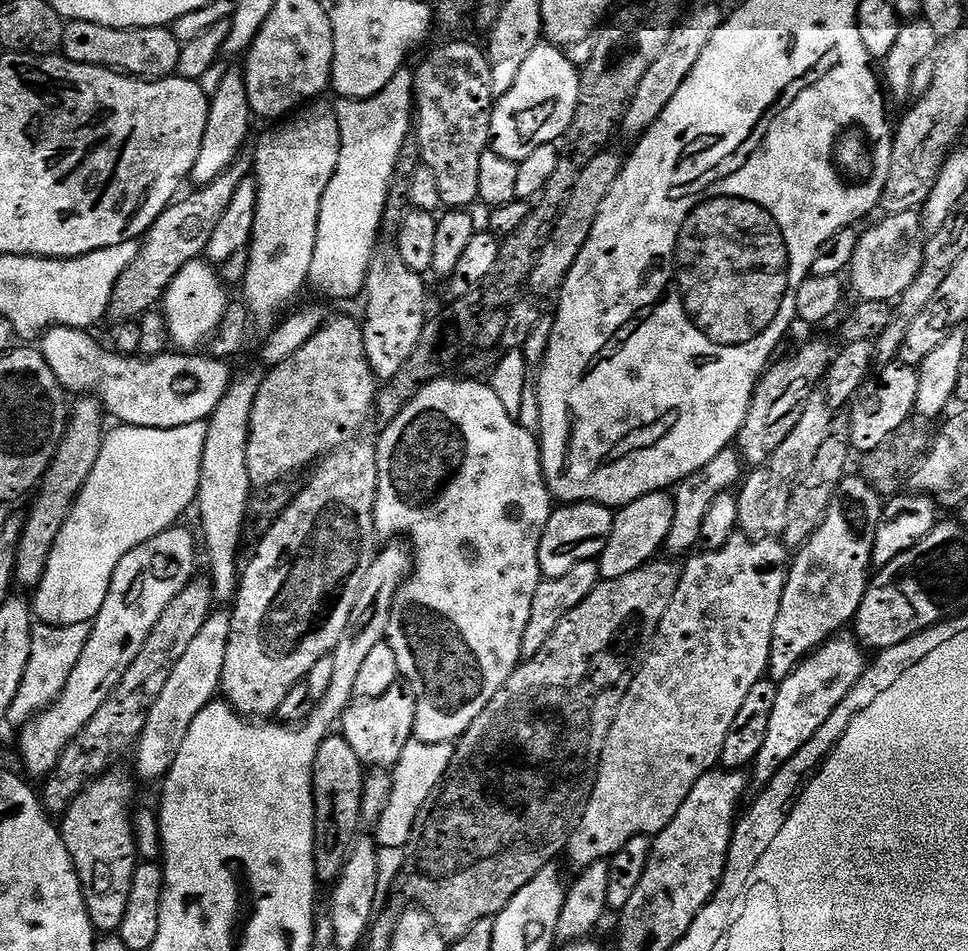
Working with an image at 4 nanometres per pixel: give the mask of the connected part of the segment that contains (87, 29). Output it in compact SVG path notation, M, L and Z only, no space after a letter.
M73 20L65 23L59 51L71 64L110 68L117 74L150 81L163 80L175 73L181 47L167 27L107 28Z

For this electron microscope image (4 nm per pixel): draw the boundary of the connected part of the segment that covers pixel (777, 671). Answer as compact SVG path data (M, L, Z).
M859 479L850 480L832 497L830 506L824 511L824 519L820 521L812 537L795 553L796 561L793 564L791 561L787 569L784 593L778 606L778 618L774 622L766 673L767 679L773 682L785 680L811 652L844 630L847 624L849 627L855 621L856 612L864 600L864 593L868 590L870 583L868 568L870 569L872 564L872 544L876 540L876 524L872 522L868 524L868 519L871 518L872 512L882 508L882 504L867 484Z

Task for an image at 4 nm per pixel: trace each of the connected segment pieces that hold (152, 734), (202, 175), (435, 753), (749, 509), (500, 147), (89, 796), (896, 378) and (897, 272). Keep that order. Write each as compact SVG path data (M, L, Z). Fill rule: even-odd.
M213 611L206 626L198 630L198 638L190 642L190 647L186 654L182 654L178 666L174 666L166 686L162 686L162 694L158 694L154 706L150 706L146 726L134 749L136 772L142 779L163 781L170 766L174 766L174 758L178 758L178 750L182 750L182 741L190 731L190 722L198 718L198 714L207 704L217 699L221 691L220 679L226 662L226 646L231 629L229 613Z
M228 72L220 80L216 93L211 93L208 106L208 117L206 118L206 130L199 144L198 154L191 166L189 181L195 187L208 185L218 178L225 170L241 155L244 139L248 136L248 120L250 121L250 109L248 106L248 95L244 90L243 73Z
M415 738L408 741L400 760L395 768L391 769L392 790L388 794L384 811L380 813L380 818L374 825L374 839L381 849L403 849L407 845L420 818L422 806L426 806L426 802L440 786L448 768L451 767L448 756L453 749L452 744L423 744Z
M810 398L800 412L798 422L792 427L786 441L782 442L765 463L753 467L750 476L745 477L736 494L737 529L747 537L760 540L777 537L783 529L789 499L796 483L805 470L810 468L826 438L831 435L834 410L819 399ZM772 536L772 537L764 537Z
M537 46L522 62L514 86L506 90L492 105L492 117L488 123L490 150L502 158L519 162L530 158L538 146L563 141L568 133L574 110L578 106L580 73L556 46Z
M116 770L92 781L63 813L62 835L84 891L88 917L97 933L115 933L126 914L128 891L138 863L132 837L132 784Z
M893 362L879 369L881 372L864 381L862 387L852 397L850 411L847 413L846 431L851 447L867 454L874 446L882 446L886 438L905 427L908 415L913 415L918 392L918 372L915 367Z
M909 213L897 214L871 225L868 230L869 232L865 236L863 233L856 241L854 258L850 265L852 288L860 295L861 301L899 301L906 286L910 286L910 282L914 282L924 257L919 219Z

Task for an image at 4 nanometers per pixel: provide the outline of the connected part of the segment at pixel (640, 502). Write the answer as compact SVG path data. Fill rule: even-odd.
M667 491L652 492L619 509L612 521L606 546L598 558L599 579L617 580L649 563L655 557L652 555L667 545L672 518L672 496Z

